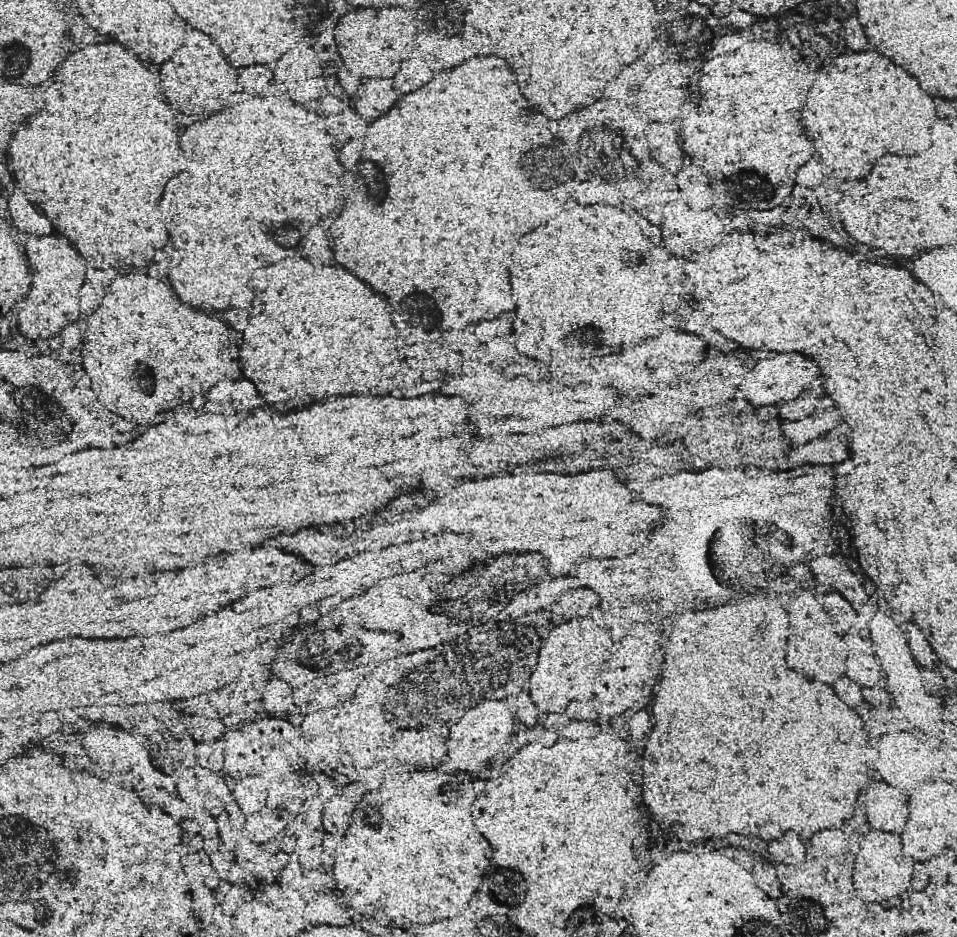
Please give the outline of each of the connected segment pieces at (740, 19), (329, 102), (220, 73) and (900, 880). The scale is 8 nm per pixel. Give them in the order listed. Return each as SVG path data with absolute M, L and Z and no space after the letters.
M735 10L735 12L727 14L727 22L729 22L733 28L745 28L745 26L751 22L751 14L745 12L745 10Z
M323 94L323 96L319 98L319 104L321 104L321 114L323 114L323 116L341 114L341 100L337 100L337 98L331 96L331 94Z
M191 28L187 32L185 44L160 66L158 77L171 106L178 109L188 108L191 113L200 115L215 112L226 106L237 87L235 70L205 32Z
M869 828L859 840L857 854L853 860L851 880L853 880L853 888L855 888L857 898L865 904L871 904L871 902L883 902L887 898L901 896L901 892L911 886L913 864L915 864L913 860L903 856L901 842L895 834Z

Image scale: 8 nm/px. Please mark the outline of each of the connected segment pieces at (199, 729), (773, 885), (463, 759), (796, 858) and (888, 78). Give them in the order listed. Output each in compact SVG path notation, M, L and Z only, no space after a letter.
M201 716L189 718L189 720L187 720L187 728L189 728L189 732L191 732L193 742L211 744L211 742L215 742L217 738L221 738L221 732L217 730L215 722L209 720L209 718L201 718Z
M759 860L759 862L755 862L751 874L755 878L755 884L761 888L761 892L765 892L765 896L775 900L781 894L781 884L777 880L777 872L775 872L773 864Z
M489 700L485 704L479 704L477 708L471 708L451 730L447 736L447 758L459 772L477 772L489 758L493 758L503 744L509 740L513 730L513 720L509 716L507 704L503 700Z
M783 832L781 838L767 842L767 852L775 862L799 864L805 860L805 846L795 832Z
M847 52L841 54L829 68L825 68L809 90L807 104L803 106L803 122L813 148L819 152L825 168L837 180L863 180L871 174L871 166L885 154L915 156L929 150L929 128L935 113L931 98L925 96L921 86L909 72L897 66L881 52Z

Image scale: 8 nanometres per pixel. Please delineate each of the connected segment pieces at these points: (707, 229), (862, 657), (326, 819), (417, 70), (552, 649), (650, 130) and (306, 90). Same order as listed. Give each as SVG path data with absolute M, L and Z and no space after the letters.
M669 200L663 206L663 222L659 224L663 246L671 256L709 248L721 232L721 220L711 210L695 212L681 200Z
M855 632L845 634L843 640L847 644L847 664L845 664L847 676L861 686L873 686L879 678L879 664L875 660L871 646L863 642Z
M331 796L323 804L323 830L333 838L341 838L345 834L353 810L355 804L345 796Z
M413 50L409 54L409 58L401 64L399 72L393 76L393 82L395 82L395 90L399 92L411 92L411 90L417 90L419 86L427 84L431 80L431 70L429 66L421 60L419 52Z
M567 620L551 624L547 638L543 640L537 656L535 670L527 684L527 692L537 712L559 714L569 700L591 700L591 682L599 666L607 660L611 644L599 626L587 624L585 620Z
M659 122L647 124L647 140L657 164L661 164L671 176L675 176L683 168L681 150L675 144L673 130Z
M295 46L275 64L275 84L284 100L304 104L309 98L323 94L323 80L319 76L317 52L309 46Z

